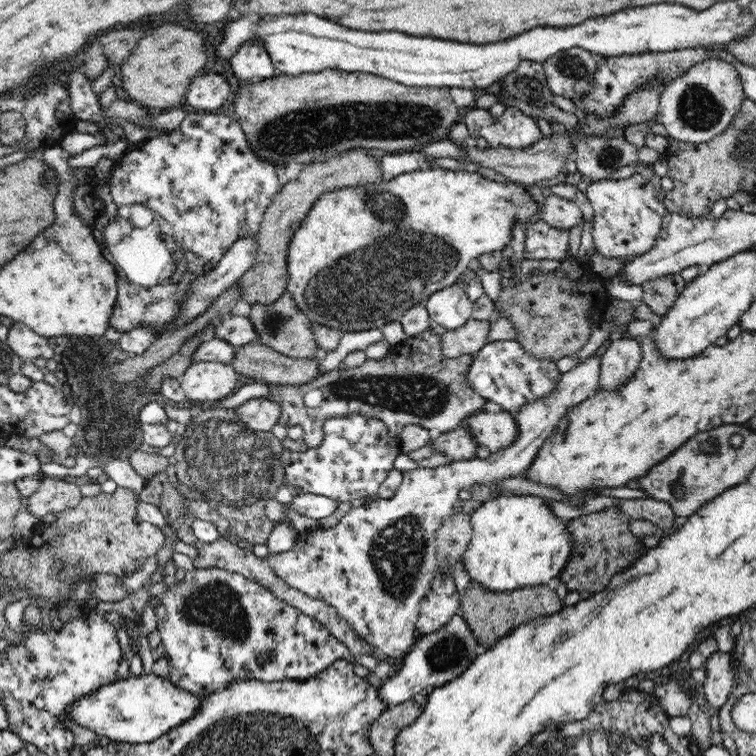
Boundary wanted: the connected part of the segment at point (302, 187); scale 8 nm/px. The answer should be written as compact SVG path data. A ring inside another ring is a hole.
M356 147L344 153L332 155L321 161L308 163L300 170L294 180L288 181L284 188L272 200L272 204L264 214L264 220L256 234L258 239L258 256L254 266L237 282L240 292L244 296L244 304L249 306L260 302L261 304L274 304L280 298L281 292L287 288L287 250L290 239L309 210L322 198L326 192L342 188L356 188L366 184L380 184L384 178L381 159L370 156L367 149Z

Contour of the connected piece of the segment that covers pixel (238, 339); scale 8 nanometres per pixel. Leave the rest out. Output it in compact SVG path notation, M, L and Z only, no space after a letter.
M232 315L223 318L213 326L213 329L216 338L226 340L230 346L235 348L257 342L256 333L246 316Z

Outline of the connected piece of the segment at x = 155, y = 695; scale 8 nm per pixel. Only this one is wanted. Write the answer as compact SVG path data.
M152 673L127 679L117 678L90 695L80 696L67 706L65 718L92 730L98 737L107 736L111 741L142 744L156 740L189 719L198 705L199 699L195 695L176 687L170 679L162 679Z

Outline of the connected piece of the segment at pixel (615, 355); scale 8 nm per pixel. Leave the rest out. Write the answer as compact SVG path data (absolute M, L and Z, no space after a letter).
M634 337L608 340L602 349L599 386L613 389L634 374L642 358L642 349Z

